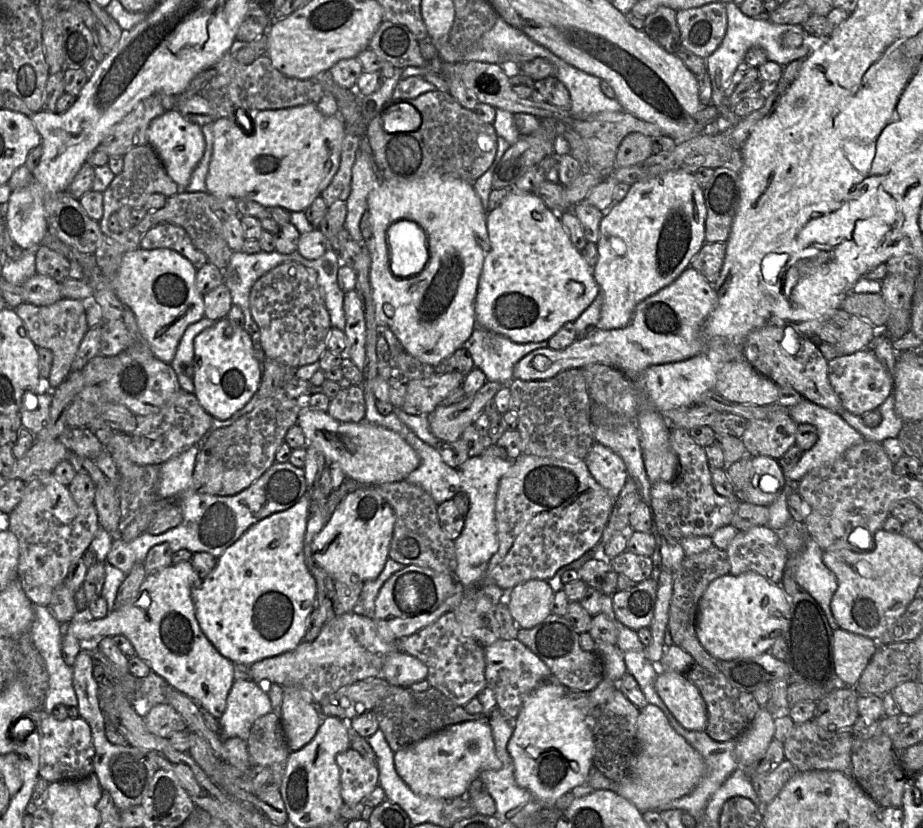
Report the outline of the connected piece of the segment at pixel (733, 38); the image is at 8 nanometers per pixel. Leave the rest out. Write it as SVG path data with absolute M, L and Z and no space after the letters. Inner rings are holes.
M734 2L726 3L727 12L727 30L725 37L720 46L705 59L706 70L710 76L712 83L712 105L718 111L719 106L723 103L726 97L724 91L729 85L731 77L736 71L737 67L745 62L745 55L752 47L762 49L767 57L767 60L778 63L780 66L785 67L789 63L805 59L813 50L823 44L827 39L814 37L804 31L802 25L799 24L775 24L770 22L767 18L752 18L744 15L739 6ZM788 33L802 33L803 43L798 48L786 48L781 45L781 37Z

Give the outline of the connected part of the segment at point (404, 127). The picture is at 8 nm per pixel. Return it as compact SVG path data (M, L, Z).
M403 101L389 103L381 113L382 127L387 133L412 132L422 122L420 113L411 104Z

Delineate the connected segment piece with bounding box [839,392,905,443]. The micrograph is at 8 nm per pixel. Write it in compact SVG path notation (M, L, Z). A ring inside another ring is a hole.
M893 392L876 410L881 413L882 421L880 425L875 428L866 426L862 417L855 416L846 410L842 411L839 416L856 429L867 441L881 443L888 438L897 438L905 422L895 413L895 398Z

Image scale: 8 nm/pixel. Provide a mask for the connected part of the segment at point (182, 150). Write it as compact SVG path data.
M177 109L167 110L153 119L146 131L148 145L158 154L166 173L176 182L178 192L183 192L189 184L194 168L205 150L205 139L200 126L188 122Z

